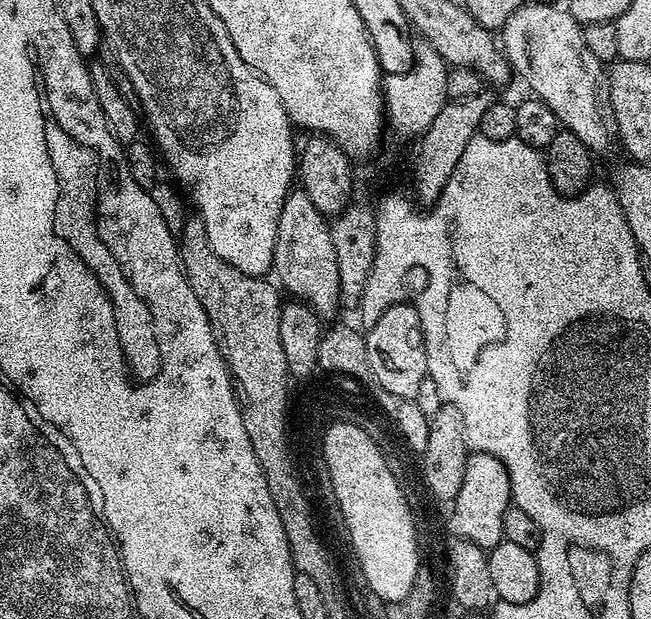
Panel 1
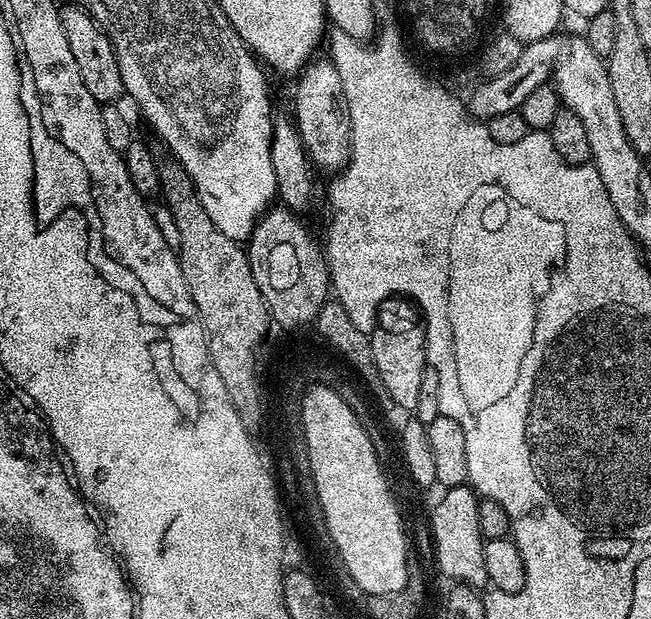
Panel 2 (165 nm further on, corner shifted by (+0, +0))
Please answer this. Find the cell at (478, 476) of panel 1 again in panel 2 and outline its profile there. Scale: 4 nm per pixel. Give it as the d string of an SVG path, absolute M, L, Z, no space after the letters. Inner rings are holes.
M461 486L447 489L446 498L436 502L433 507L436 513L434 520L433 544L440 545L437 555L443 575L469 586L482 586L488 584L486 574L486 558L484 557L484 535L478 526L478 506L480 500L471 487Z

